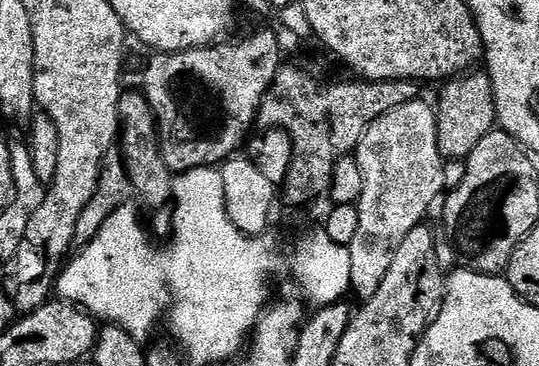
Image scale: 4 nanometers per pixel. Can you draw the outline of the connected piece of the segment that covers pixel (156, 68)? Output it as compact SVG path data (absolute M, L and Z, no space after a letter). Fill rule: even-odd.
M256 31L253 35L246 36L245 39L236 39L233 43L228 42L220 41L211 47L195 47L193 51L160 53L152 57L156 59L150 60L144 67L144 87L142 86L142 94L145 97L145 101L148 102L158 124L158 135L162 140L164 163L168 166L169 171L173 173L194 173L200 167L220 165L229 157L235 156L239 152L236 150L239 147L241 150L242 144L249 138L250 132L253 130L253 128L251 129L252 123L254 127L260 113L260 102L264 100L264 94L268 91L277 72L280 71L282 66L282 60L280 60L280 43L276 40L274 32Z

